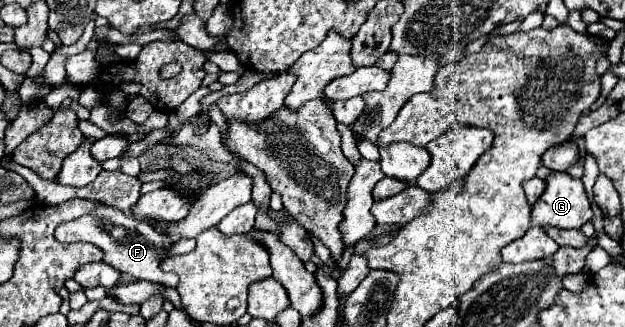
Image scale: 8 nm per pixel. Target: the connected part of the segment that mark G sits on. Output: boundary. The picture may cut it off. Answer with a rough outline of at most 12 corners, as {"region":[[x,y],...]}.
{"region":[[547,177],[531,225],[581,229],[593,211],[583,183]]}

